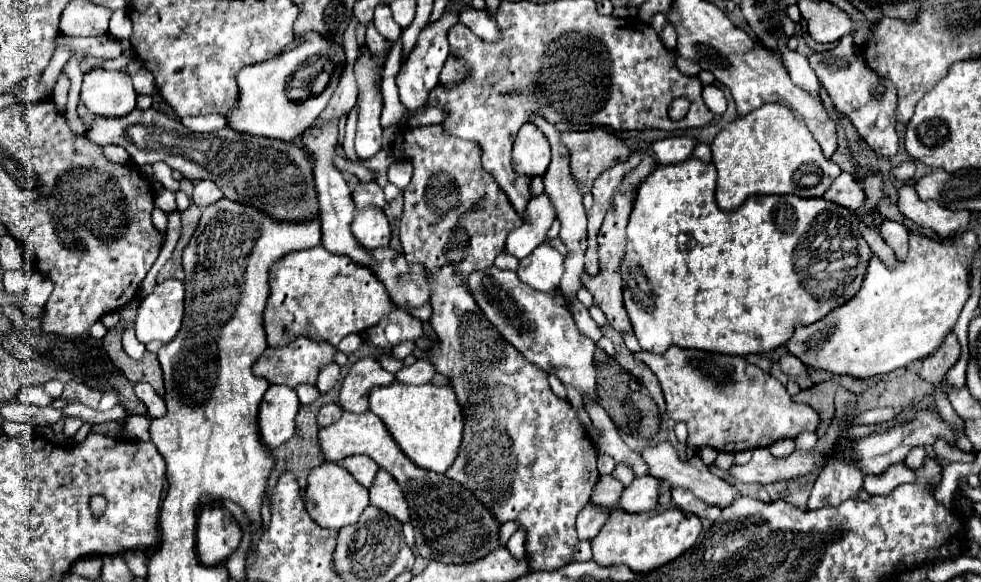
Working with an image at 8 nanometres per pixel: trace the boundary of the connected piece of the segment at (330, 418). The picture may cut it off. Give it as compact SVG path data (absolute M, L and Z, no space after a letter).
M326 404L326 406L322 406L322 410L318 412L318 426L324 428L324 426L334 424L336 420L340 420L342 412L344 410L338 404Z

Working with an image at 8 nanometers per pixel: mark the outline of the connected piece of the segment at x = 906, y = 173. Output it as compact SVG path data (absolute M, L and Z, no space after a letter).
M906 160L906 162L902 162L900 166L896 166L894 176L896 176L896 180L900 180L900 182L908 182L908 180L914 176L914 172L916 172L916 164L914 164L912 160Z

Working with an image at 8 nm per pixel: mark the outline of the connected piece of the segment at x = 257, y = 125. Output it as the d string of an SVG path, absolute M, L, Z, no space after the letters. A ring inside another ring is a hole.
M314 32L304 34L304 36L296 38L292 46L288 46L280 54L276 54L276 58L272 58L268 62L258 62L256 66L246 66L244 70L240 70L236 74L238 88L240 88L240 104L238 104L238 110L234 110L234 112L230 112L230 116L226 116L228 126L242 134L256 134L256 136L278 138L278 140L286 140L286 142L294 140L326 108L326 104L330 102L330 98L342 78L344 68L346 68L346 58L344 58L344 48L340 42L332 42L330 38L324 38ZM322 64L328 64L328 70L330 70L328 72L330 82L326 84L326 88L322 92L314 94L314 98L290 100L288 82L292 80L294 72L298 68L312 66L312 74L320 74Z

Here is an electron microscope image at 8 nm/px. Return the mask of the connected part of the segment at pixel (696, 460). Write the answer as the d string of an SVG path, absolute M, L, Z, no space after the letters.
M660 442L656 446L648 446L640 452L642 460L646 462L648 466L648 474L652 474L654 478L660 478L664 482L668 482L670 486L680 486L684 490L692 490L692 494L696 494L696 498L700 498L702 502L710 504L710 506L718 506L720 510L732 506L738 498L740 498L740 492L736 486L732 486L730 482L718 478L716 474L708 472L708 468L702 464L700 456L698 456L698 450L694 450L694 456L686 462L682 462L674 450L674 446L670 442Z

